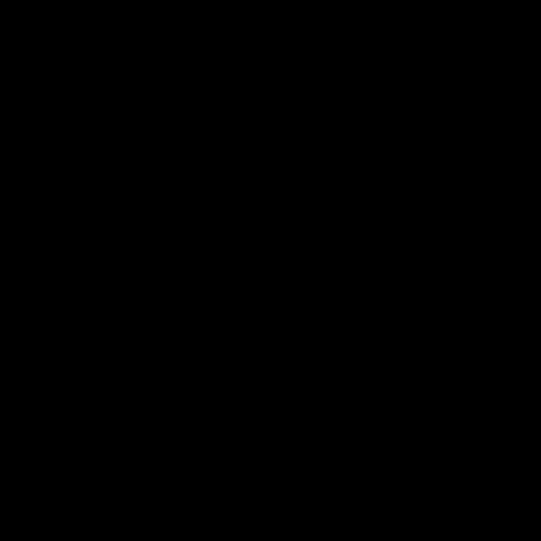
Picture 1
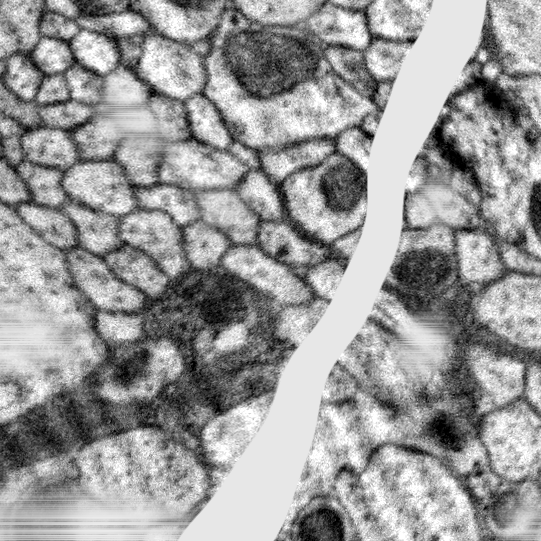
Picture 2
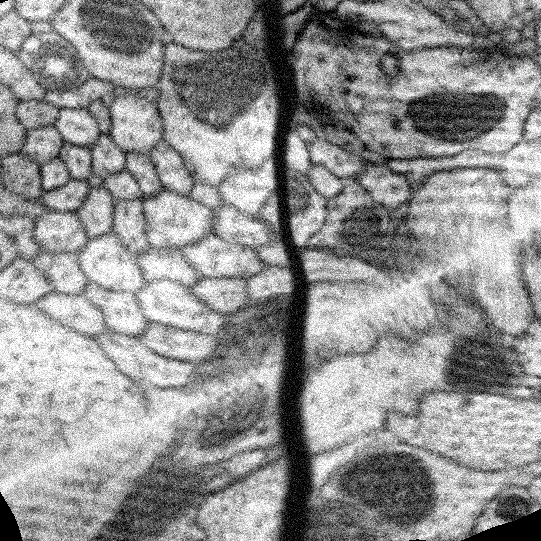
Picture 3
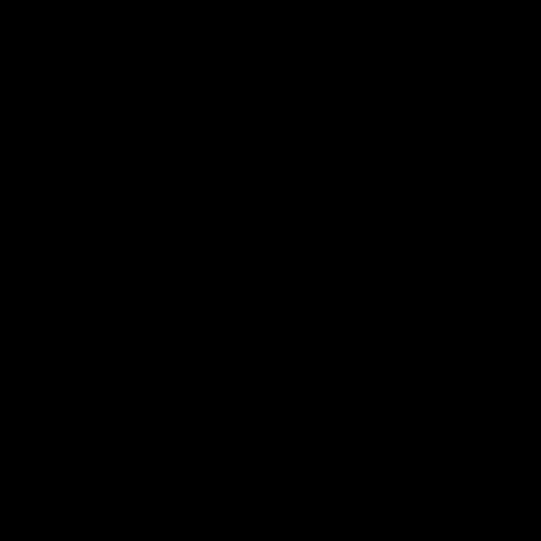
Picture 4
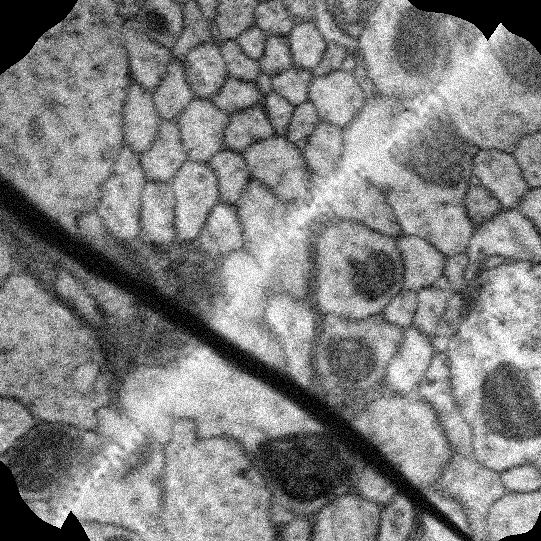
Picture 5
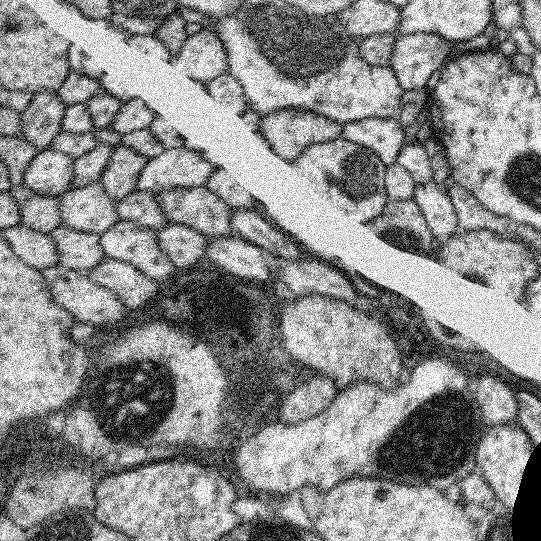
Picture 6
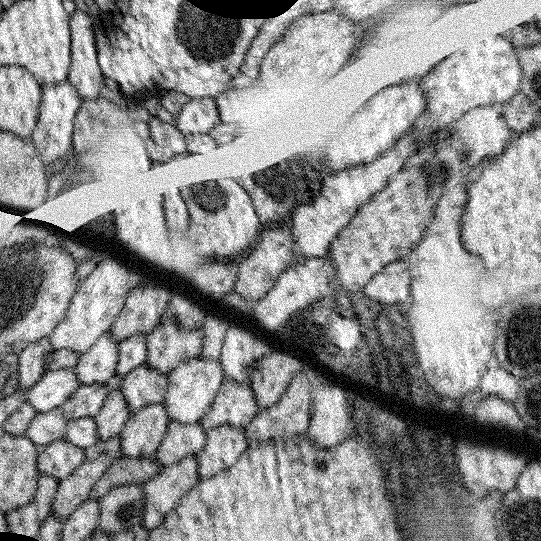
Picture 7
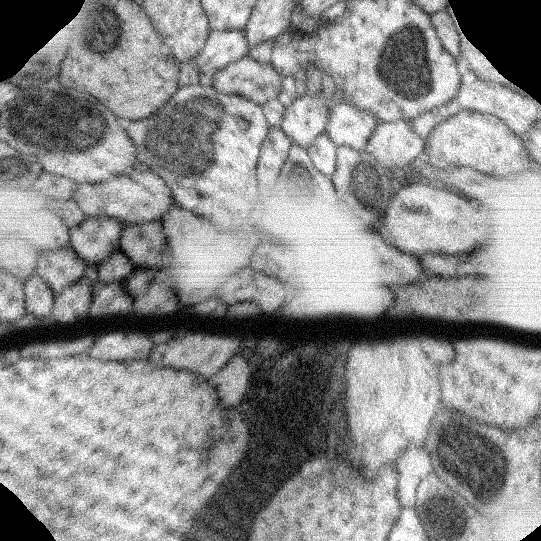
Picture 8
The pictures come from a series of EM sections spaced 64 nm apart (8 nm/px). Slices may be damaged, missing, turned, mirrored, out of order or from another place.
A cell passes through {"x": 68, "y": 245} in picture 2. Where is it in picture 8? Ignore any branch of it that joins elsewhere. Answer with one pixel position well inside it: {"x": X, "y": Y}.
{"x": 127, "y": 340}

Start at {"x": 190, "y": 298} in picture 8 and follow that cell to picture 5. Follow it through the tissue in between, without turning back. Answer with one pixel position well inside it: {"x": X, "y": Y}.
{"x": 280, "y": 164}

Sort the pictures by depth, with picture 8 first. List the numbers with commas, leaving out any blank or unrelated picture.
8, 7, 2, 3, 5, 6

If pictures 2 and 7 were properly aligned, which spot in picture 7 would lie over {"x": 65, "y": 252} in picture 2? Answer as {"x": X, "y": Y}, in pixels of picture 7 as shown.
{"x": 246, "y": 450}

